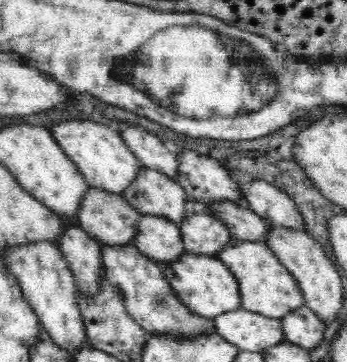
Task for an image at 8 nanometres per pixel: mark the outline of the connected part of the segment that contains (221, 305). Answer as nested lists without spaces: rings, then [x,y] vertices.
[[[186,252],[174,263],[156,263],[168,279],[176,295],[182,299],[184,305],[200,316],[214,318],[218,314],[238,310],[242,307],[240,287],[234,274],[219,260],[202,254]]]

